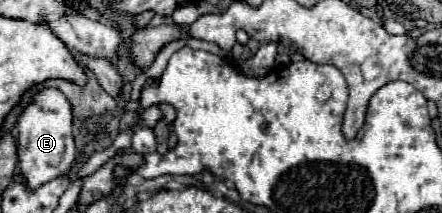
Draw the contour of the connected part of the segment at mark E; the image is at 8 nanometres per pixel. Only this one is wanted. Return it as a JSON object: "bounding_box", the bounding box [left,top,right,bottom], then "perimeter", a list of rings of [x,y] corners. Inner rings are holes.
{"bounding_box":[17,88,75,188],"perimeter":[[[43,88],[33,94],[31,102],[25,106],[17,122],[19,128],[19,168],[27,180],[27,186],[35,188],[51,178],[57,178],[71,168],[75,160],[75,140],[73,140],[73,114],[71,104],[65,94],[57,88]]]}

